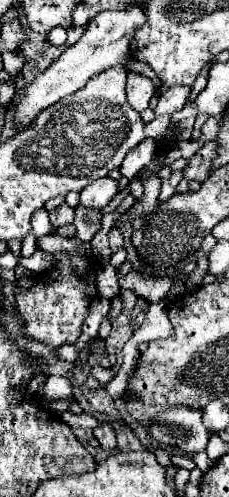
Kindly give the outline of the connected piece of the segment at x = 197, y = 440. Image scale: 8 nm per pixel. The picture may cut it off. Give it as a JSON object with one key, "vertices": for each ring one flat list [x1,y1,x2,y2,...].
{"vertices":[[174,408,160,412,150,424,150,436,160,440,160,446,178,446,192,456,208,444,208,428,202,424,202,412,192,408]]}

